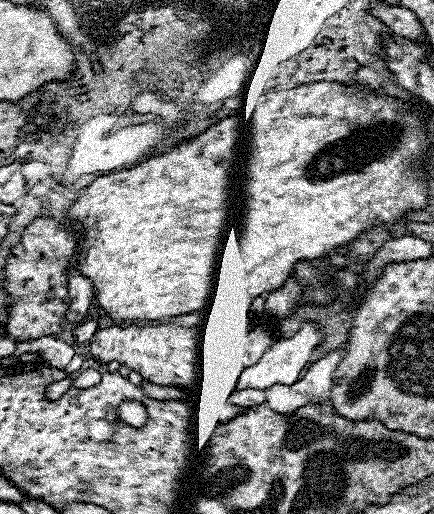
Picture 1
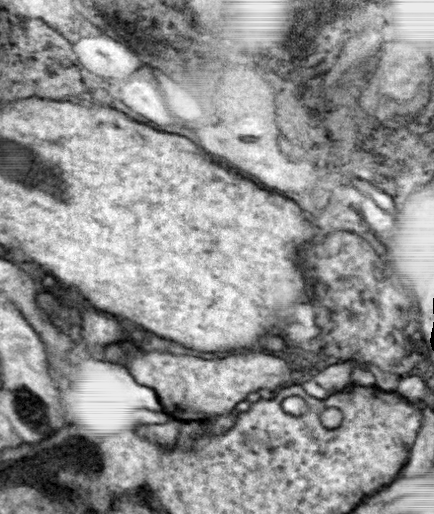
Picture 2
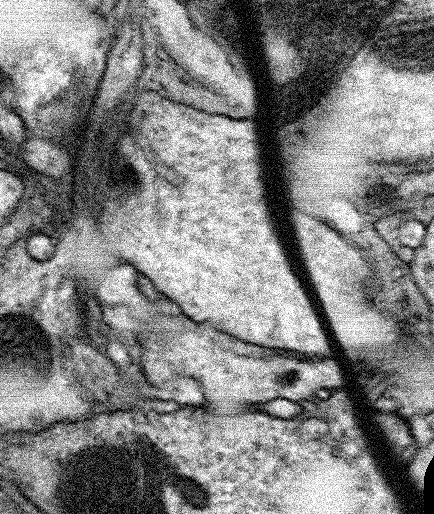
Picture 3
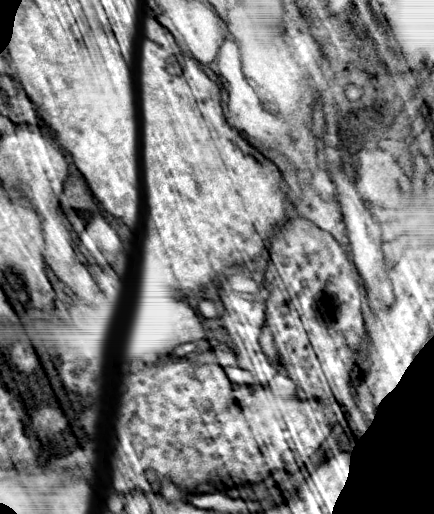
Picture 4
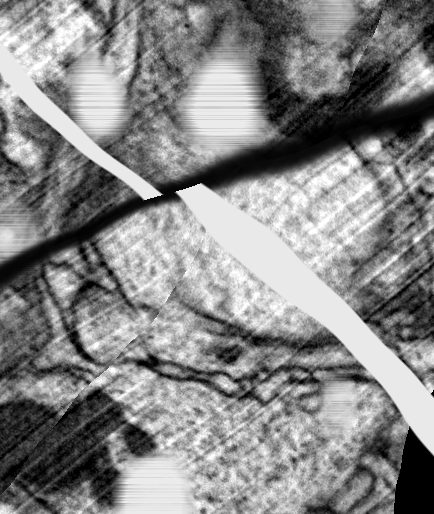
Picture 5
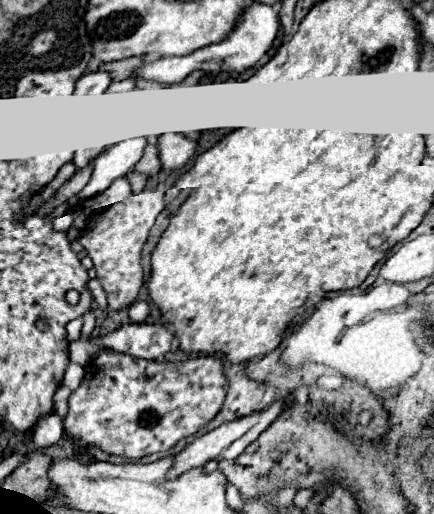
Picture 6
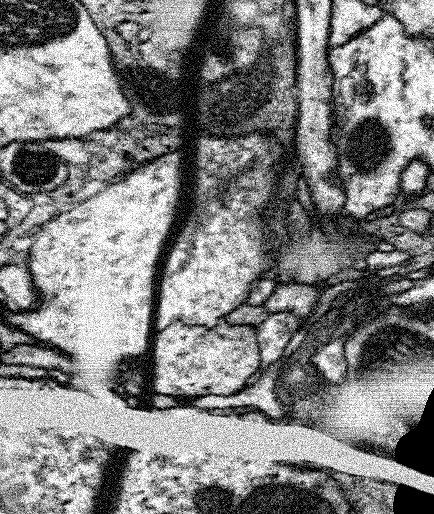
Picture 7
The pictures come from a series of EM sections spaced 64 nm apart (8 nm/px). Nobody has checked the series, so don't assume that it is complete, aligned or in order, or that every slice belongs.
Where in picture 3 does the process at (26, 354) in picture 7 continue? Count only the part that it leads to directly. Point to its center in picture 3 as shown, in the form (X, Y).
(173, 346)

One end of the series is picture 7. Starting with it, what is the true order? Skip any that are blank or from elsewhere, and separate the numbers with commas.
7, 5, 3, 1, 2, 6, 4

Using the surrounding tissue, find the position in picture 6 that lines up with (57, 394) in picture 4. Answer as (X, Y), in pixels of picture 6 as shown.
(10, 74)

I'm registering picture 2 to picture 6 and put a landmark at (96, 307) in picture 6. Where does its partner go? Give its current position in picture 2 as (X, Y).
(289, 380)

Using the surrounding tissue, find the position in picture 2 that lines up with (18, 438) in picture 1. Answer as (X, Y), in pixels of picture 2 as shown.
(352, 469)

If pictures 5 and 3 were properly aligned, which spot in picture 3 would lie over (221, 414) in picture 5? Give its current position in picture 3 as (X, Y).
(286, 441)

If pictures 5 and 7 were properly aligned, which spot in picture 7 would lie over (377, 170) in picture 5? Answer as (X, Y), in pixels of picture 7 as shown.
(55, 213)

